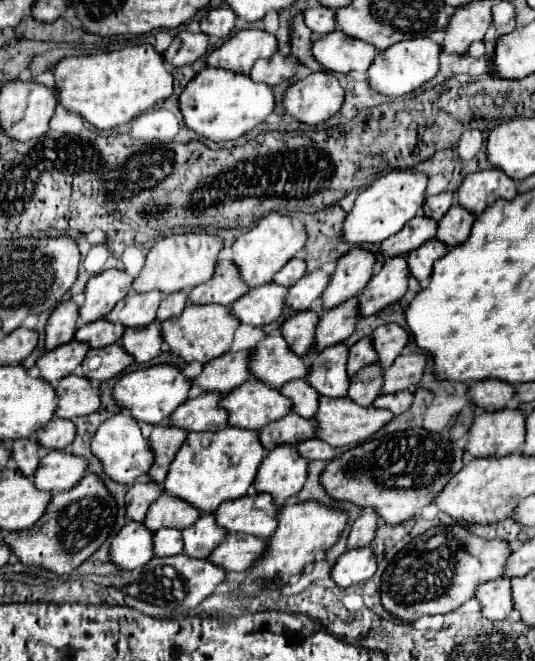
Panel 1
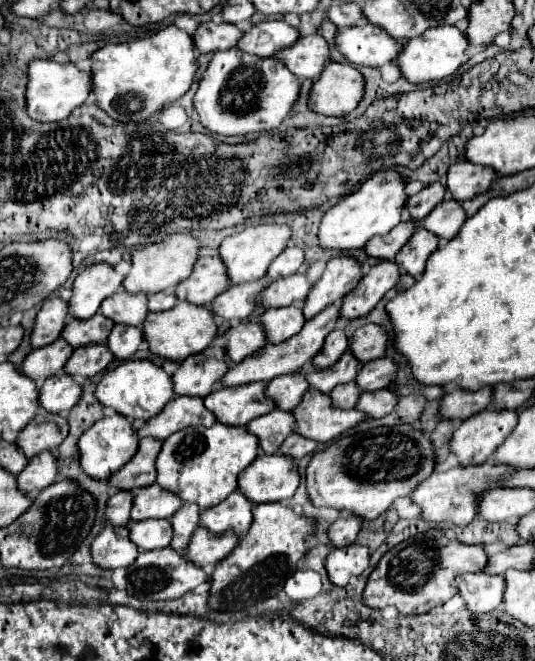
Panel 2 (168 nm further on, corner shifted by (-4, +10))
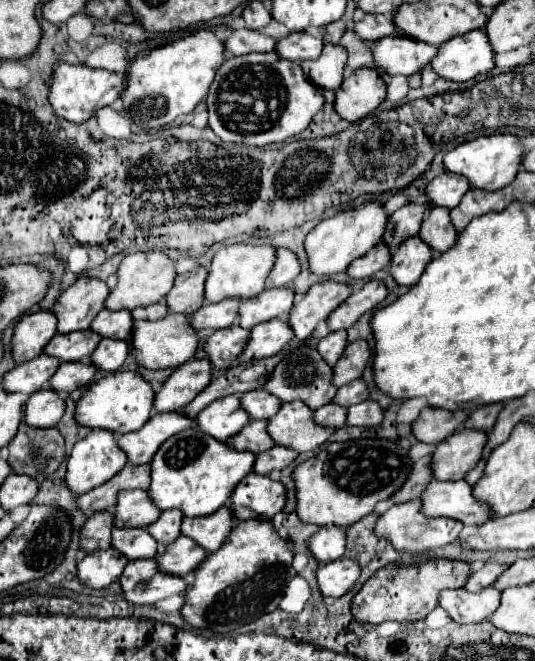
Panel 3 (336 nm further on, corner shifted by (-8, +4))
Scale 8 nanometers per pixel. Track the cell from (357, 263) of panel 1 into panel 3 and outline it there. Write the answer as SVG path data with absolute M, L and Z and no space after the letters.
M326 279L308 289L308 293L294 303L288 323L292 325L296 339L308 339L320 321L324 321L334 307L342 305L352 295L352 285Z

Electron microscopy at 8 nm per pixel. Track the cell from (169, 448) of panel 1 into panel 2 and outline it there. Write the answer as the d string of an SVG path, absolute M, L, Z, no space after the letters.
M152 437L140 439L138 451L134 457L114 475L108 479L108 485L118 491L134 491L144 485L156 483L156 455L162 447L162 441Z

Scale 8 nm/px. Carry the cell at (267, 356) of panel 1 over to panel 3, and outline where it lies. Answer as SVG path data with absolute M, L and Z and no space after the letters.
M240 325L226 327L210 335L204 349L214 369L218 371L230 369L240 359L242 351L246 349L248 339L250 339L250 329L242 329Z

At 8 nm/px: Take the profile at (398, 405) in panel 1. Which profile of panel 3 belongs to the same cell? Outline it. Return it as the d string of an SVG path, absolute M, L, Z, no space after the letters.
M364 401L358 405L352 405L348 409L348 425L358 425L358 427L378 427L384 419L384 409L380 407L378 401Z

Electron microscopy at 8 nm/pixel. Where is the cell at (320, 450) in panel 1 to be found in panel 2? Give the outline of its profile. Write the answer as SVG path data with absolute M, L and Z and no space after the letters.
M292 433L292 435L290 435L290 437L286 437L286 441L280 445L278 453L280 453L280 455L286 455L286 457L300 459L300 457L304 457L304 455L314 453L316 445L318 445L316 441L306 439L306 437L300 437L300 435Z

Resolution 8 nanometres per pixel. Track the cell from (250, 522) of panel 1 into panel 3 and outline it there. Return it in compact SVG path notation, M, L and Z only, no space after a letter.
M220 507L216 513L206 517L186 517L182 523L182 535L188 535L206 551L218 551L236 525L234 511L230 507Z

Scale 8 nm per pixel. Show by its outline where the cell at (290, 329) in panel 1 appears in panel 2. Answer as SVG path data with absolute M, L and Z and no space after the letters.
M294 305L280 307L280 309L268 309L260 315L260 321L262 321L262 329L266 329L268 343L282 343L290 339L306 323L302 309Z

